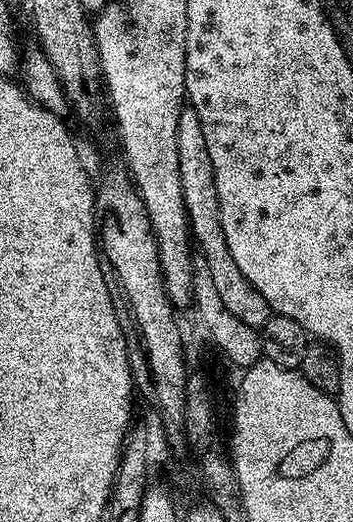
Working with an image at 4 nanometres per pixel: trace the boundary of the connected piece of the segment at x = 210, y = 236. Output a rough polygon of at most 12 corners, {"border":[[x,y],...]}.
{"border":[[193,108],[176,124],[180,188],[222,303],[261,328],[268,300],[228,252],[216,176]]}

